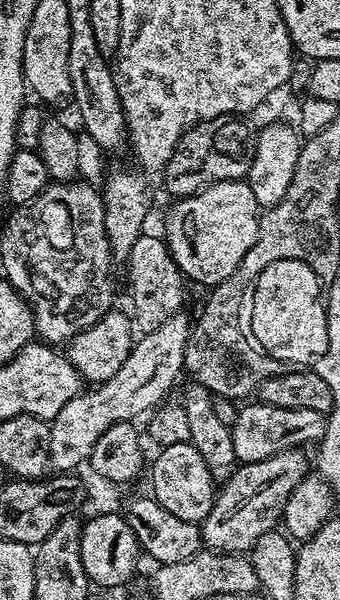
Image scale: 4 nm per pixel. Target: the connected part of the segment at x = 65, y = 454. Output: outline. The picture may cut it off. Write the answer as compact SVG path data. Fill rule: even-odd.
M183 311L172 315L172 319L168 319L168 323L160 323L156 331L142 333L130 348L128 359L124 359L124 367L120 367L120 371L116 371L112 379L80 391L72 399L68 399L68 403L64 403L60 415L49 422L50 464L55 470L74 471L77 465L85 466L92 455L92 447L96 447L96 439L100 439L100 435L104 435L108 427L121 421L134 421L141 413L149 414L169 398L166 396L169 395L170 388L177 383L178 376L182 377L184 373L185 347L192 332L192 317L188 313Z

